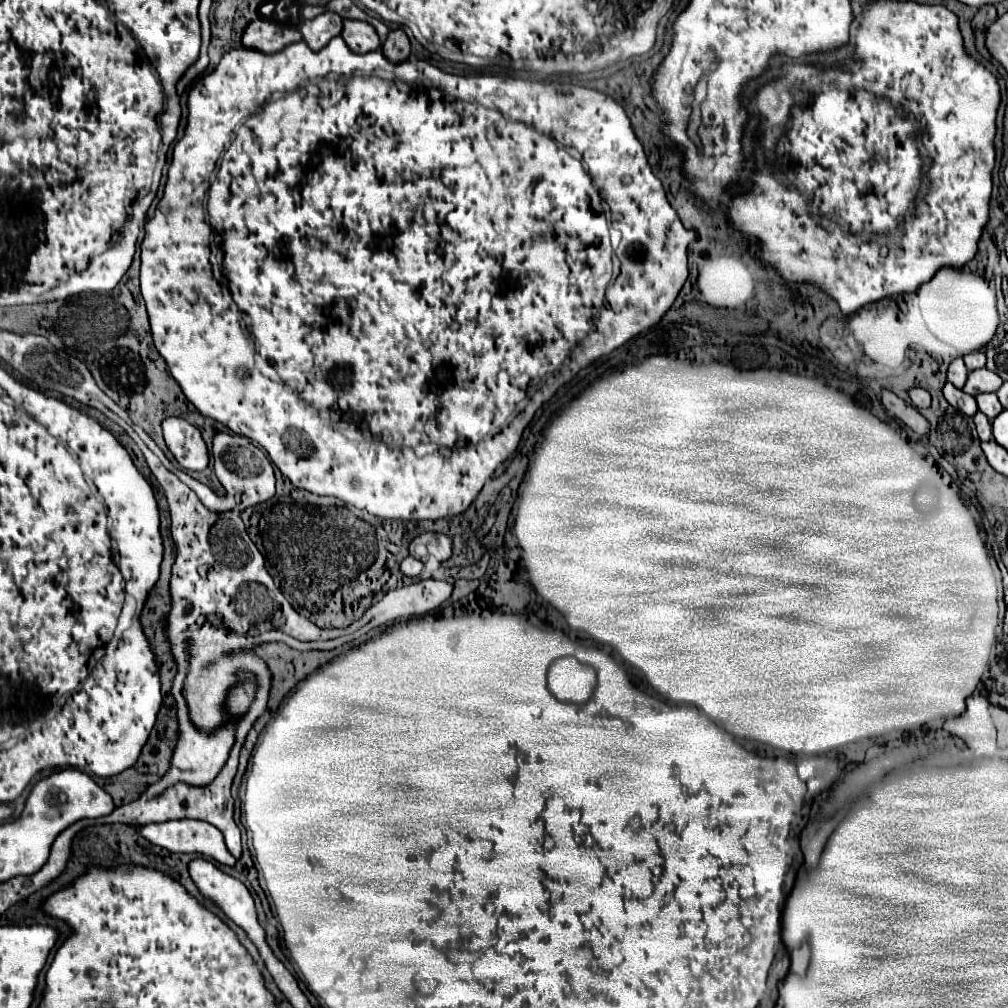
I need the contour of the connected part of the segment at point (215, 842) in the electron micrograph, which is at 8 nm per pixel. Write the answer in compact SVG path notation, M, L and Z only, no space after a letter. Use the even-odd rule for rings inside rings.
M195 819L151 823L139 833L153 845L159 845L171 853L199 853L215 859L221 865L235 865L235 857L227 851L223 835L209 823Z

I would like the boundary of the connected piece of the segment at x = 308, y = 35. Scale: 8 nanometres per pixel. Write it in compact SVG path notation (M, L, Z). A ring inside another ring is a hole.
M323 13L311 21L303 21L299 31L303 35L303 41L313 51L321 51L329 43L329 39L333 39L341 33L341 29L343 29L343 19L339 15Z

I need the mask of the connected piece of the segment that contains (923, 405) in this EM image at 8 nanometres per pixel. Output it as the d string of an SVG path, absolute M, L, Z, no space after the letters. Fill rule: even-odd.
M919 387L909 391L909 399L911 399L913 407L917 407L917 409L927 409L931 405L931 395L925 389L919 389Z

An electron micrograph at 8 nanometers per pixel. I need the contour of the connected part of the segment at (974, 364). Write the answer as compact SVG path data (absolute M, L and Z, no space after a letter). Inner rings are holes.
M983 351L969 353L969 355L965 355L965 357L963 357L963 361L965 361L965 365L967 365L967 369L969 369L969 371L979 369L979 367L985 367L985 353L983 353Z

